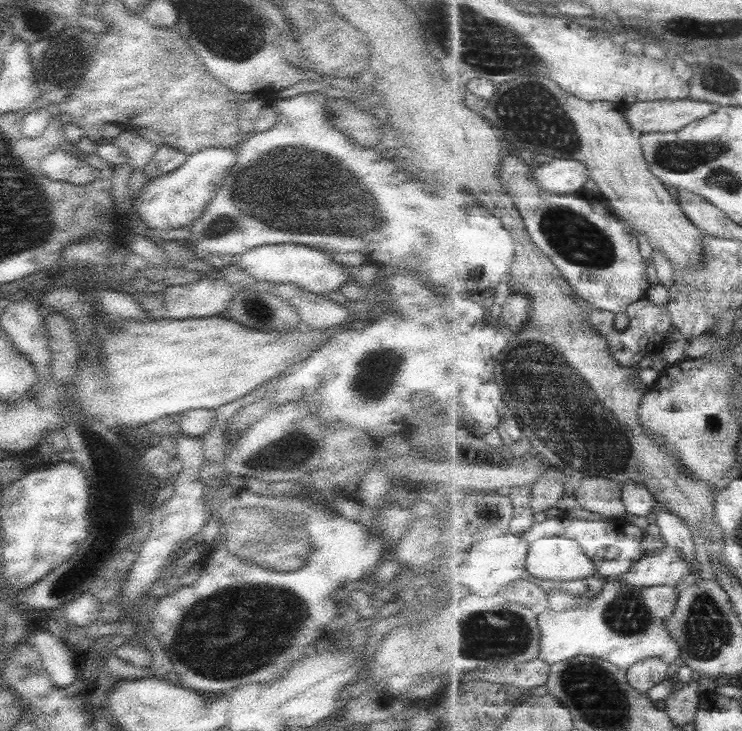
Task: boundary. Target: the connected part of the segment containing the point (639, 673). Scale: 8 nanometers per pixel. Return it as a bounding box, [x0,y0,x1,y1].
[627,657,674,694]

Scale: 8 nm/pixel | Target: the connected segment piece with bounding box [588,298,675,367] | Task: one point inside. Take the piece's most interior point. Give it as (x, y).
(651, 329)

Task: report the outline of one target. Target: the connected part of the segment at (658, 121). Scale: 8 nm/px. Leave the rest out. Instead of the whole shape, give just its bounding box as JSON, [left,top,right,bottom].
[622,100,721,134]

